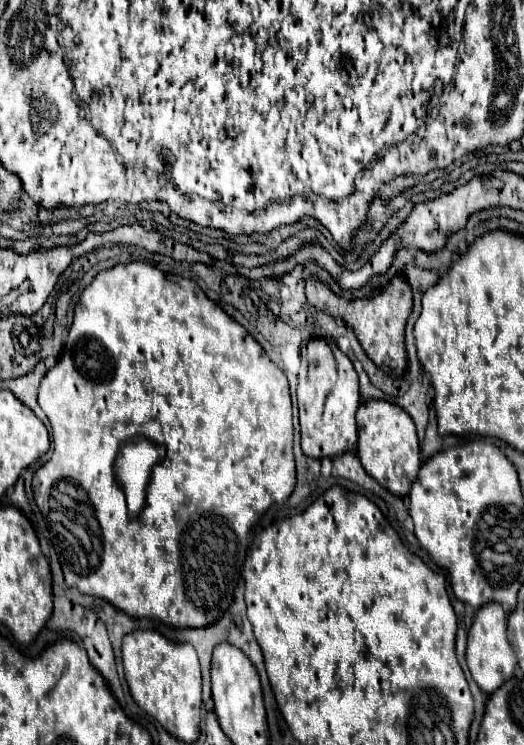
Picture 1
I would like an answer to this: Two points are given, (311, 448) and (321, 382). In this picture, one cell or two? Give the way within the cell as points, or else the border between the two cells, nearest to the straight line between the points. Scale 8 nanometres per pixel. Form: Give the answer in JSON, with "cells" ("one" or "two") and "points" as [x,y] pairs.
{"cells":"one","points":[[317,439],[311,431],[313,417]]}

